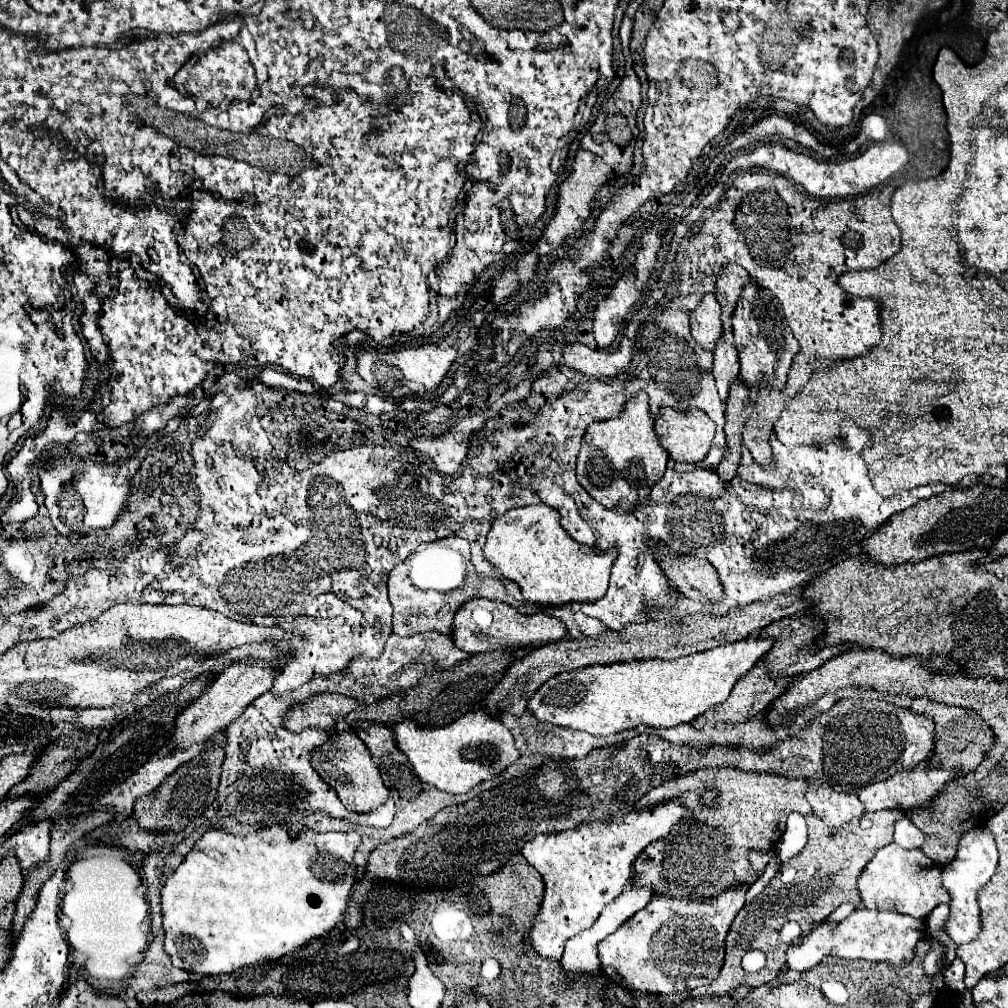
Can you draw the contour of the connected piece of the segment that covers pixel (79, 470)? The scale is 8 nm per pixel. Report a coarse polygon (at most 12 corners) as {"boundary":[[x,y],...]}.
{"boundary":[[56,459],[40,487],[56,531],[76,543],[128,507],[126,463]]}

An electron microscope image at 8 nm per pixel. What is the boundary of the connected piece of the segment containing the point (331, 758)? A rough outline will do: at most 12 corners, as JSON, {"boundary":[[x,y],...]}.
{"boundary":[[340,731],[312,753],[312,767],[348,811],[390,799],[370,751]]}

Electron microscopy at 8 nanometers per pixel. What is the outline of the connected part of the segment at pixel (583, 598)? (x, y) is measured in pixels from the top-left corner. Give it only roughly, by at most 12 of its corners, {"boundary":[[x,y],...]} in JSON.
{"boundary":[[546,507],[510,509],[484,557],[526,603],[594,603],[616,551]]}

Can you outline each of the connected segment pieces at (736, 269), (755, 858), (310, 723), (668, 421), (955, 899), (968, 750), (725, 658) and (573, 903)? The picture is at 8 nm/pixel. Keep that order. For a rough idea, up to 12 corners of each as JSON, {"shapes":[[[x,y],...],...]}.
{"shapes":[[[728,265],[716,281],[714,295],[722,307],[724,335],[732,337],[732,313],[750,275]],[[750,853],[748,861],[756,871],[764,871],[766,863],[776,857],[776,853]],[[322,693],[294,707],[288,731],[332,733],[338,719],[360,703]],[[658,411],[656,435],[676,463],[700,463],[716,425],[704,411]],[[986,827],[966,833],[942,865],[956,945],[982,931],[976,893],[996,871]],[[928,703],[930,763],[974,771],[994,737],[970,709]],[[772,647],[688,657],[550,677],[528,711],[612,735],[690,723]],[[672,799],[538,835],[546,885],[530,931],[542,957],[592,927],[632,861],[688,815]]]}

